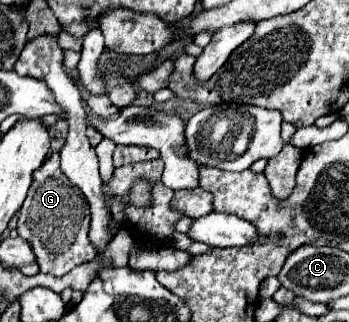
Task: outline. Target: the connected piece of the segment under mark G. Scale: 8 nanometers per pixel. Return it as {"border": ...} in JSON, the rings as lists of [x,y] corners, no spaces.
{"border":[[[53,152],[33,174],[33,184],[19,210],[19,236],[31,244],[41,272],[65,276],[75,266],[97,256],[95,246],[89,244],[89,224],[89,204],[77,186],[65,184],[65,174],[59,168],[59,152]]]}

